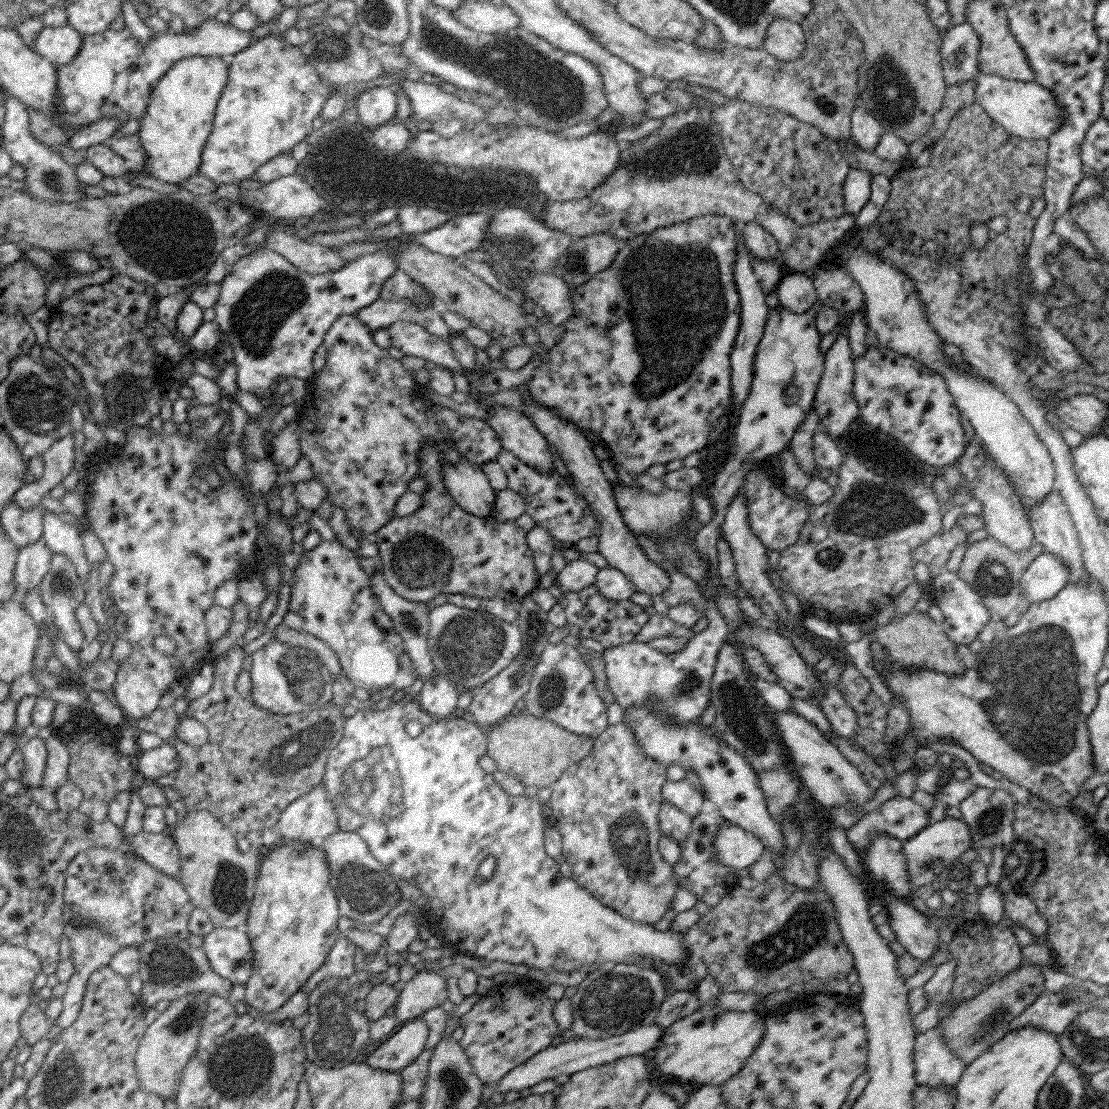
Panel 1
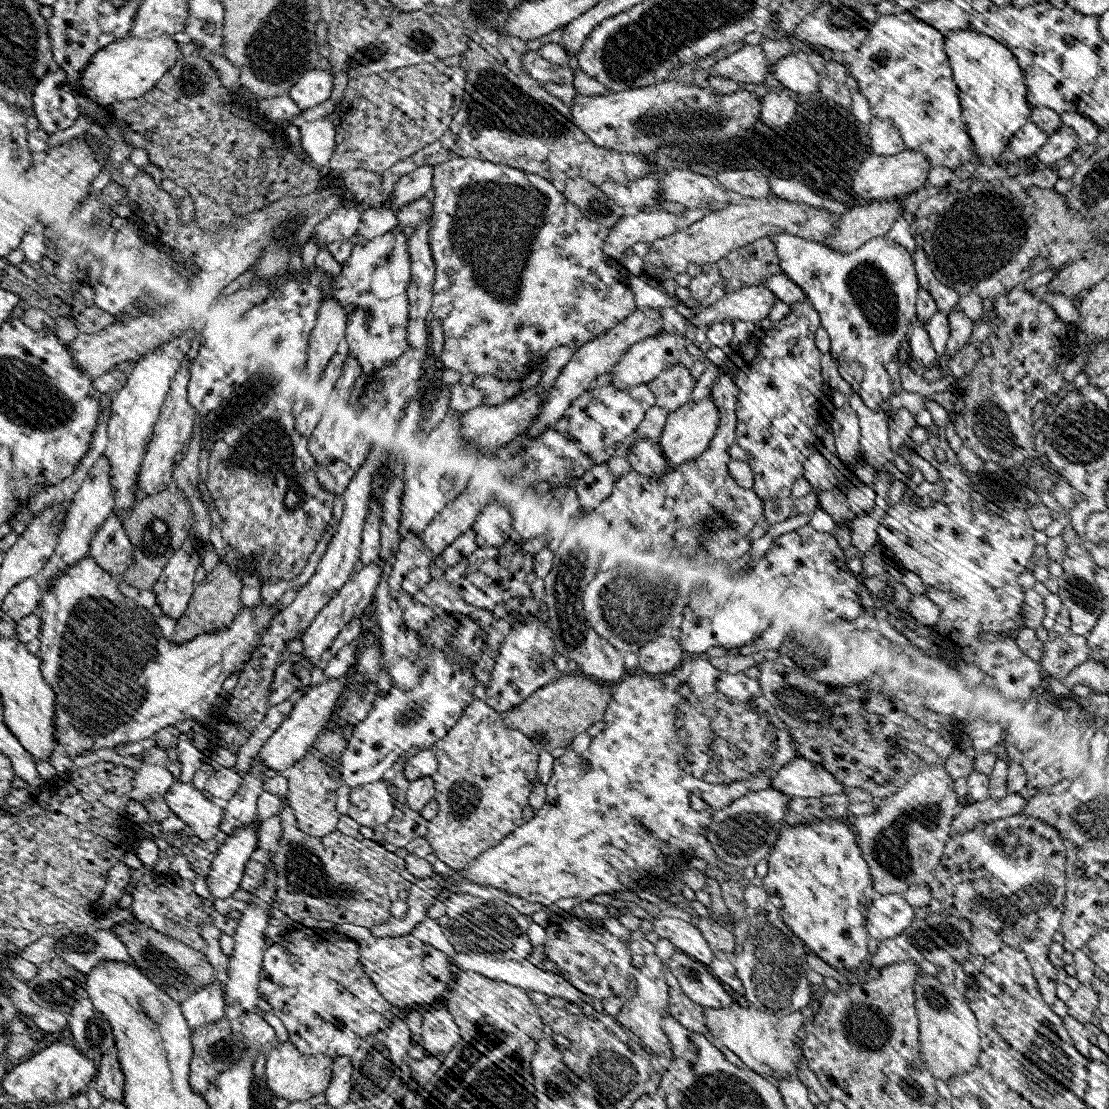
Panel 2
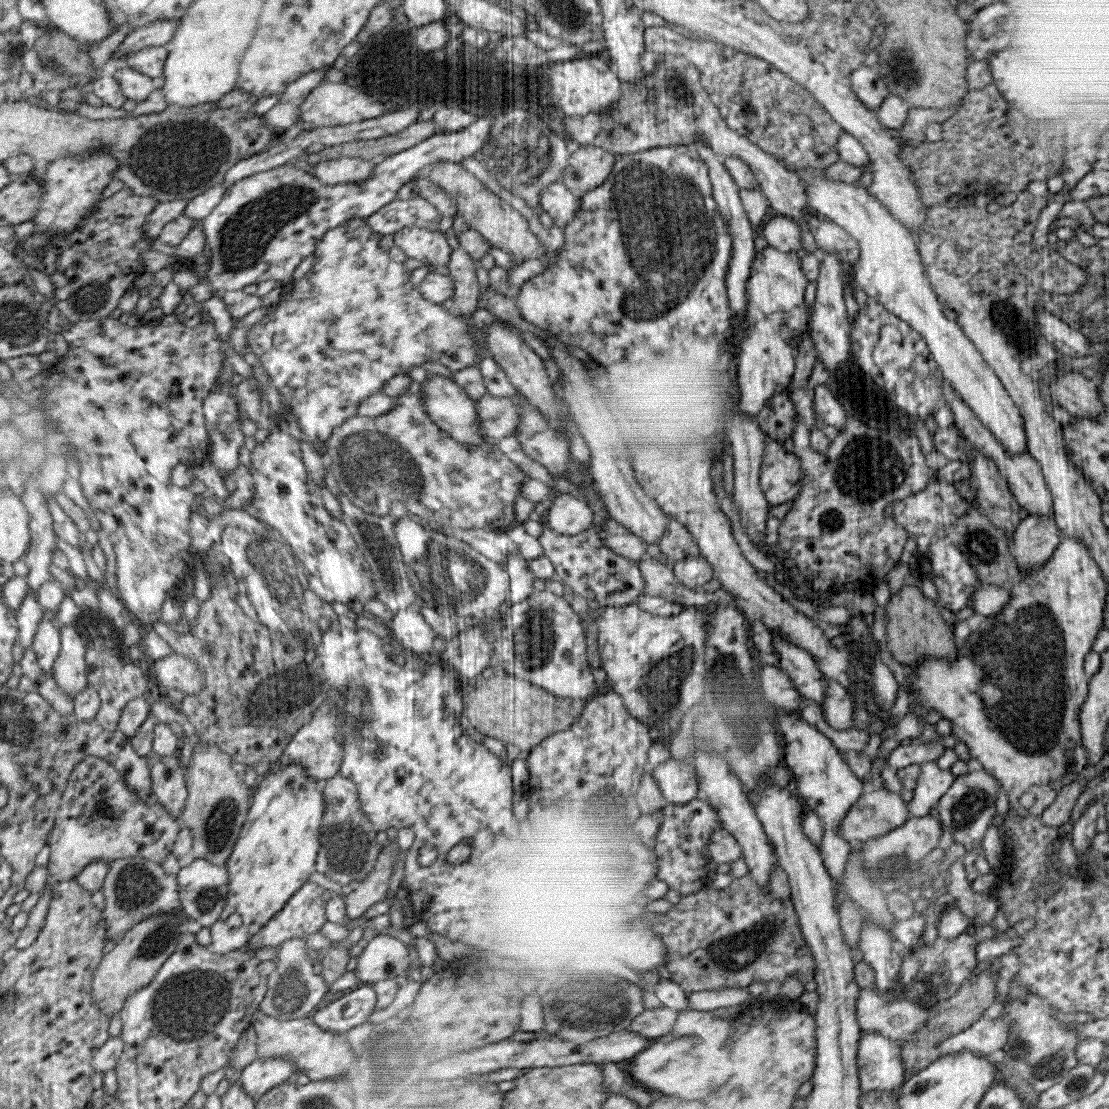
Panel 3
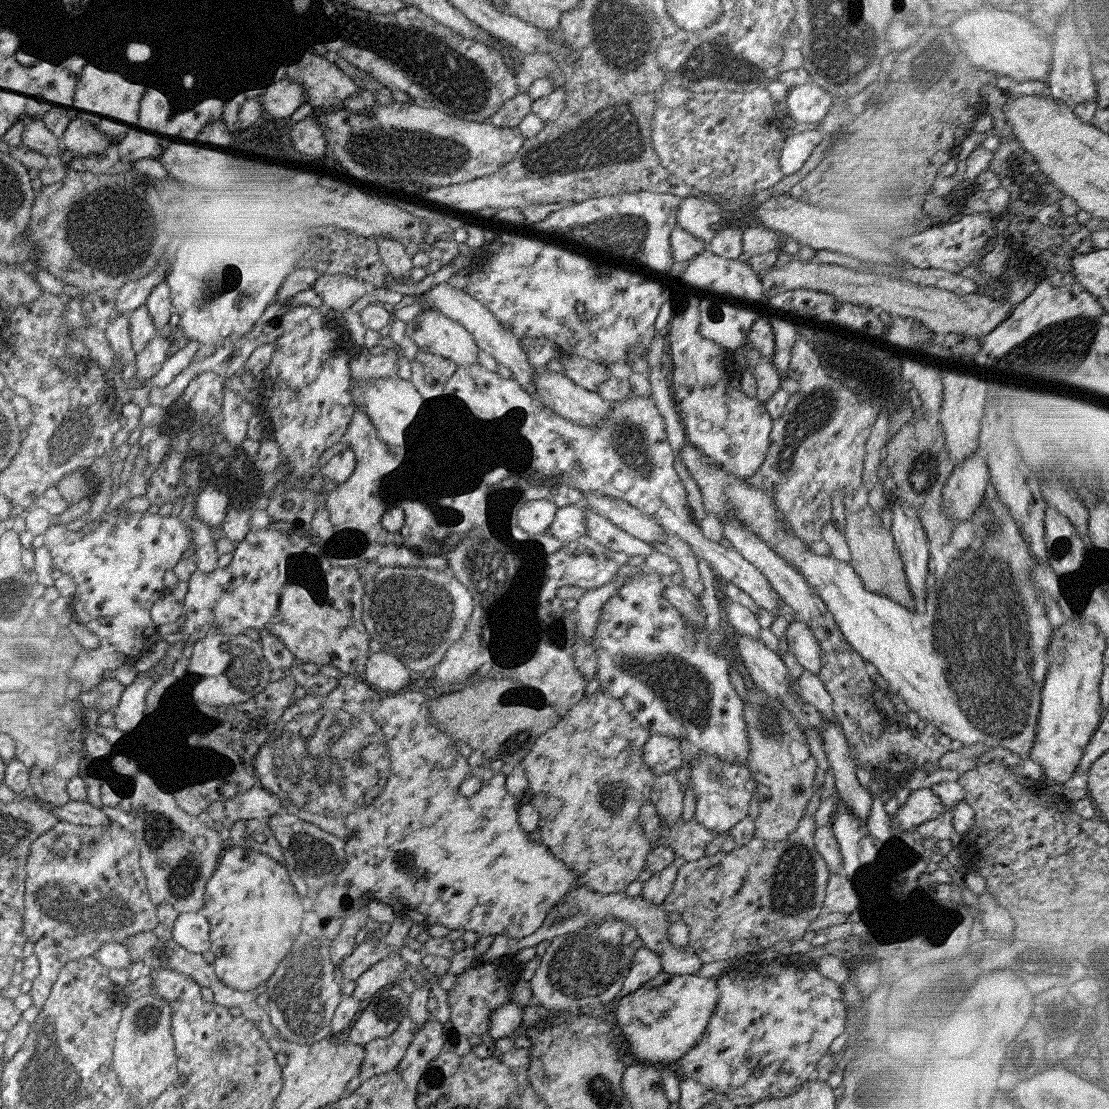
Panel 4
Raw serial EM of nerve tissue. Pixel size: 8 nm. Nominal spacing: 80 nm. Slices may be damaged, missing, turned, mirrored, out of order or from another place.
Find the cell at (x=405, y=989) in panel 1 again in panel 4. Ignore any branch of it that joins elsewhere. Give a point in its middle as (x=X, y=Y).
(x=386, y=972)

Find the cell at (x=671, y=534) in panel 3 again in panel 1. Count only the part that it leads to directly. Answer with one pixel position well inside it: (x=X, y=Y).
(x=683, y=591)

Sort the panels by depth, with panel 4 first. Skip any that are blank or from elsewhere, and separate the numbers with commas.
4, 2, 1, 3

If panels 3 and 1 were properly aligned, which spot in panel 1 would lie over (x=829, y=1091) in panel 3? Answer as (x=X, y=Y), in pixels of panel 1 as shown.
(x=885, y=1080)

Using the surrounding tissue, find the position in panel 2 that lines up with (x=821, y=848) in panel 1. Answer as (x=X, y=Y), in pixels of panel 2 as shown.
(x=292, y=810)

